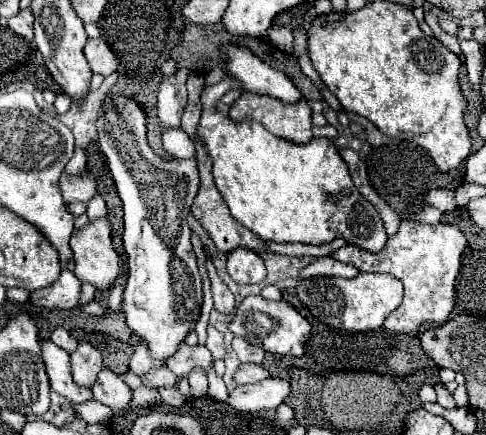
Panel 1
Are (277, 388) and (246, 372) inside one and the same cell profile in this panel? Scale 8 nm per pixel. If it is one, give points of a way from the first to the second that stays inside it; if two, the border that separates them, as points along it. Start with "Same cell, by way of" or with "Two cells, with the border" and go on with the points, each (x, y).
Two cells, with the border (239, 385), (256, 384), (256, 382), (261, 382), (262, 380), (265, 380), (266, 378), (270, 377)

